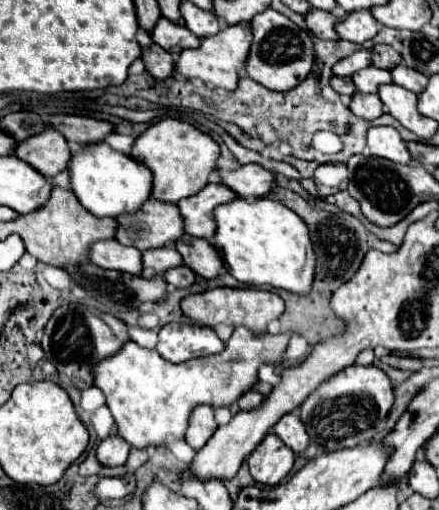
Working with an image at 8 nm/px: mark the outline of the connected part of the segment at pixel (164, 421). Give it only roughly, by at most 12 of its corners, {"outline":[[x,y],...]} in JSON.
{"outline":[[235,327],[211,357],[129,341],[95,367],[135,449],[185,439],[197,405],[229,407],[279,365],[289,333]]}

